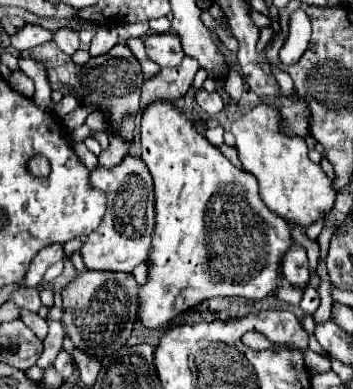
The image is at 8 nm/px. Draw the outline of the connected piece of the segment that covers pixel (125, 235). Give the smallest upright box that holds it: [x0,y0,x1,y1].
[81,154,155,272]

